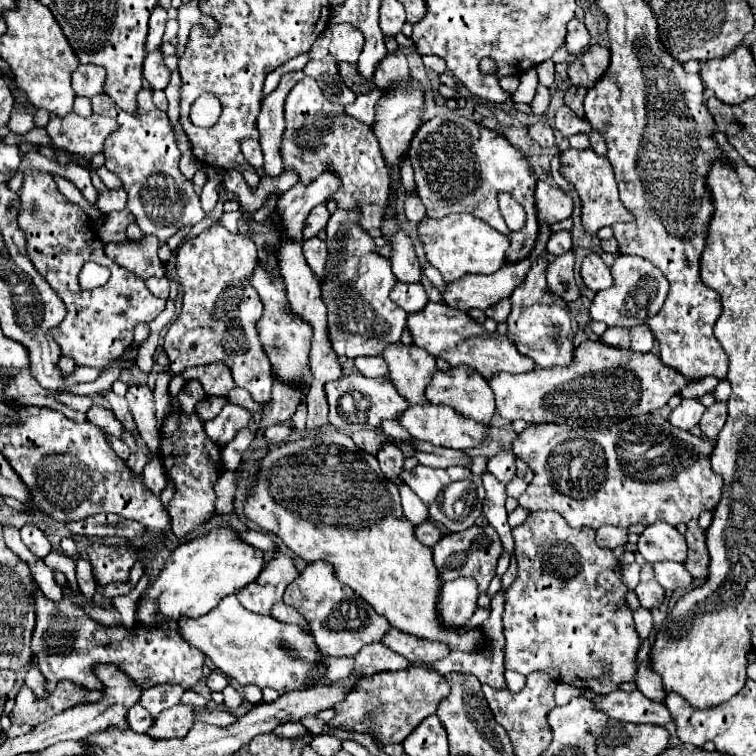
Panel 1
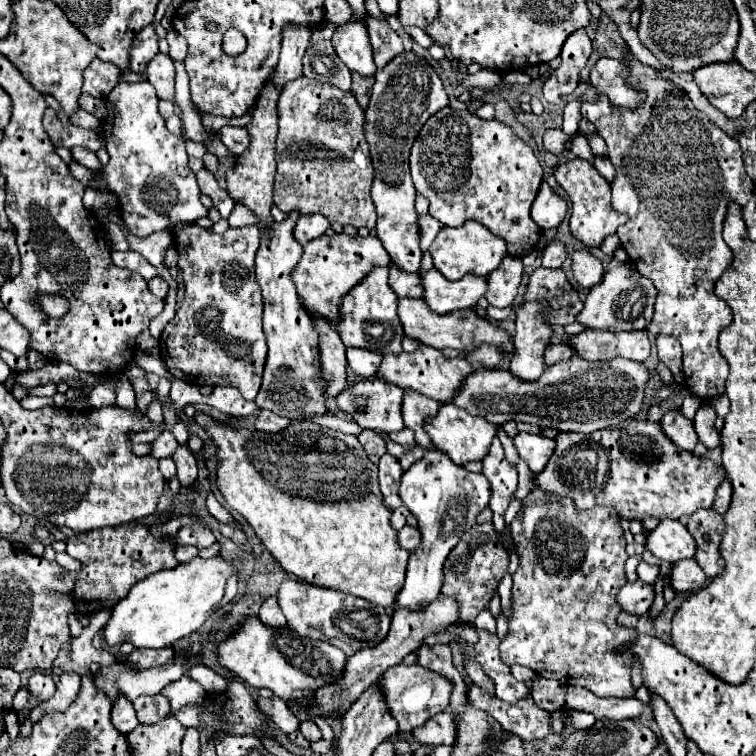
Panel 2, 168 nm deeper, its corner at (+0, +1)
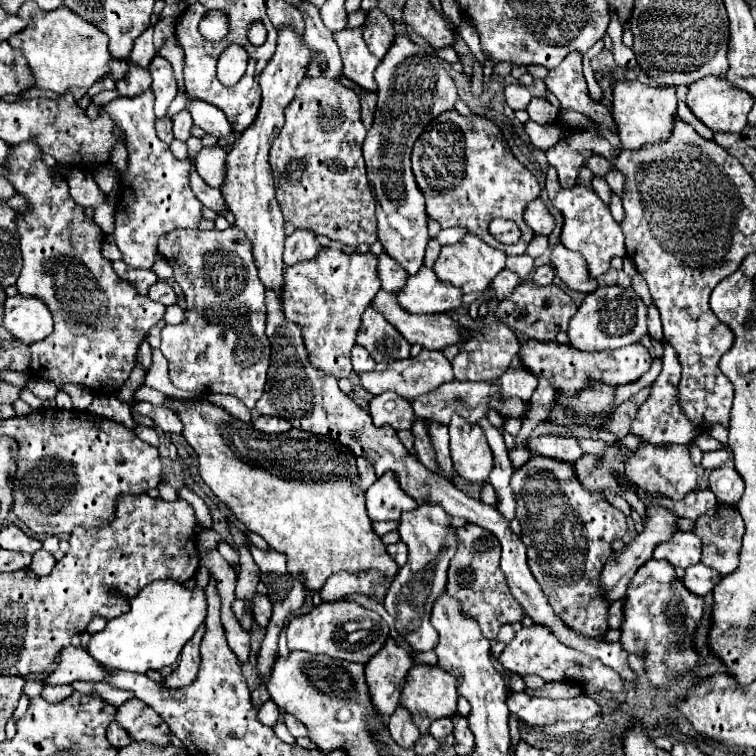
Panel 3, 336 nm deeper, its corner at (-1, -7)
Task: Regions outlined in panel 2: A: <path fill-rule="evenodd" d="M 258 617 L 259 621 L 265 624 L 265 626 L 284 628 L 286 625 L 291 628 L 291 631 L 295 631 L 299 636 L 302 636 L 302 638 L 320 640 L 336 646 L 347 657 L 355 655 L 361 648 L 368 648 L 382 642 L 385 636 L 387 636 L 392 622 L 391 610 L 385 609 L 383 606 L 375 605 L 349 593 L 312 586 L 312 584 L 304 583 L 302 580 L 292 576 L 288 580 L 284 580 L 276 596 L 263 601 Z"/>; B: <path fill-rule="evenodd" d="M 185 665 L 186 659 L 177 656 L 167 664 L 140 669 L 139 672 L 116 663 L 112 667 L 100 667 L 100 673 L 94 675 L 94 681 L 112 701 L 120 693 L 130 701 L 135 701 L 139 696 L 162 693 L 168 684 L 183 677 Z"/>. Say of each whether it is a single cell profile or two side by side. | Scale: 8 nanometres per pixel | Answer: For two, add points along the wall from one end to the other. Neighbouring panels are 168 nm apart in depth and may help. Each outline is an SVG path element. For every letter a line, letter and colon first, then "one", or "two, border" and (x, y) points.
A: two, border (276, 596), (279, 609), (283, 614), (286, 624)
B: one

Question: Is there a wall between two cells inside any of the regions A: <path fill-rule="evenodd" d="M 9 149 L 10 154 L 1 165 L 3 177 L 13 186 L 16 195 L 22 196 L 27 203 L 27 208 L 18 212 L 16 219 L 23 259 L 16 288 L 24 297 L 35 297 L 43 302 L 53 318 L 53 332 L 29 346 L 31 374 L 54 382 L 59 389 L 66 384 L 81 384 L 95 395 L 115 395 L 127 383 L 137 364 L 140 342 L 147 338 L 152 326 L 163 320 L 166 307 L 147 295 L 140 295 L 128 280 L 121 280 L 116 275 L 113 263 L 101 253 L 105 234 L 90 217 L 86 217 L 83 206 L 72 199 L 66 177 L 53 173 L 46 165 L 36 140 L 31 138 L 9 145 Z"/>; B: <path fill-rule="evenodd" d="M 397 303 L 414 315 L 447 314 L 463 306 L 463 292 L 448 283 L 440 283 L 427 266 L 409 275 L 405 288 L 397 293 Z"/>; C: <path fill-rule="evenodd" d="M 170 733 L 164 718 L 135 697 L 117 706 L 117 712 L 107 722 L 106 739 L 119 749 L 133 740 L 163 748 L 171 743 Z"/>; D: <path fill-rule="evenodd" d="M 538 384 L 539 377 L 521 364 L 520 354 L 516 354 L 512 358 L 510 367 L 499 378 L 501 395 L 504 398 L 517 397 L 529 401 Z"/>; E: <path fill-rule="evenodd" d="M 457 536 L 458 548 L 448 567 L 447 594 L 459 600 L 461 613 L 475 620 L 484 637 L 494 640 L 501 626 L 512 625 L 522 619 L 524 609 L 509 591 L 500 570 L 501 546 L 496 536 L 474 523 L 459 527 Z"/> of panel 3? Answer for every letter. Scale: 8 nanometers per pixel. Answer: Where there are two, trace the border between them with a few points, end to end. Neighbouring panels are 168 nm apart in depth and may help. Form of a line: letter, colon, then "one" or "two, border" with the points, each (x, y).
A: one
B: one
C: two, border (111, 719), (115, 720), (133, 739)
D: one
E: one

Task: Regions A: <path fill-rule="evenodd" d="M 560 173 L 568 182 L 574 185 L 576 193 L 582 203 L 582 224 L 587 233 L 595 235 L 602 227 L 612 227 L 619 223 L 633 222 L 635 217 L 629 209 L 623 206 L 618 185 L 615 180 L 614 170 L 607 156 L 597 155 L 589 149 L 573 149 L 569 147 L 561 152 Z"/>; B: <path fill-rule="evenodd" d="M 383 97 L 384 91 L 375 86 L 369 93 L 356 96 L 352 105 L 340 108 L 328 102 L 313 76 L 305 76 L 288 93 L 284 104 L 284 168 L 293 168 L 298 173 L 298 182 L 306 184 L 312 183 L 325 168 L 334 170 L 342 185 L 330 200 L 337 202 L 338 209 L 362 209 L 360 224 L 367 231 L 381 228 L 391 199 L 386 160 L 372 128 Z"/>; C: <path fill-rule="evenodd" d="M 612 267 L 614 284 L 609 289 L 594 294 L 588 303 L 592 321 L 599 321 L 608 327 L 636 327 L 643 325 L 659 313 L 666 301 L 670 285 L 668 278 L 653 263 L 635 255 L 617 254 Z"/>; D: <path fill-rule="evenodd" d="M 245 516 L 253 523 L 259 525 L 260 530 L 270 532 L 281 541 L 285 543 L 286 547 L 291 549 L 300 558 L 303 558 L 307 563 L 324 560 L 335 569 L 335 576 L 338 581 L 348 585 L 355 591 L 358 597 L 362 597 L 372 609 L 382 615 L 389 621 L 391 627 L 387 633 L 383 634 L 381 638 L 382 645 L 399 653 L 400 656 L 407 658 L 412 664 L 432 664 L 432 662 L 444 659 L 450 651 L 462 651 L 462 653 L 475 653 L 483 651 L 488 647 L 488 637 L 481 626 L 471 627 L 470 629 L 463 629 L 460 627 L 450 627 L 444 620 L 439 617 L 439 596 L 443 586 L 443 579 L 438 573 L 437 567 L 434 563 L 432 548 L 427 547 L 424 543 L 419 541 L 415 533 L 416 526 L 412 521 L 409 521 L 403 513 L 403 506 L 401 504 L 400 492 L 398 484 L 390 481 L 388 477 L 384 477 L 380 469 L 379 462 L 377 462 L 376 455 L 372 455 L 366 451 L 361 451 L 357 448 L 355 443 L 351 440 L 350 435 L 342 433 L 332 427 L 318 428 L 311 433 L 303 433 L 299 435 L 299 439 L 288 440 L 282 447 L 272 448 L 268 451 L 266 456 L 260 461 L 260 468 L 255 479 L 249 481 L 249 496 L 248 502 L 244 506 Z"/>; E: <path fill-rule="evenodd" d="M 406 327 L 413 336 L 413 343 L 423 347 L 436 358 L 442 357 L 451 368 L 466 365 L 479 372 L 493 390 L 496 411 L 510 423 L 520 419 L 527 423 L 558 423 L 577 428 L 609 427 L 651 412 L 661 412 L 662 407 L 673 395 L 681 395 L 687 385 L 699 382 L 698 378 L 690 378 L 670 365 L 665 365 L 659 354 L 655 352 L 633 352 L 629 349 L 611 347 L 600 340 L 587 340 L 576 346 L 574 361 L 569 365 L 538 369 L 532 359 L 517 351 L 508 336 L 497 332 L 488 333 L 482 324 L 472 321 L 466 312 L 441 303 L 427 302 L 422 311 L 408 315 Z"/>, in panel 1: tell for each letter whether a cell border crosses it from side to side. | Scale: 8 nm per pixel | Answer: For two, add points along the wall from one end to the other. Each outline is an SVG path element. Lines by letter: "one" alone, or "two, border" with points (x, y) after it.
A: one
B: two, border (344, 108), (343, 110), (350, 116), (371, 126)
C: one
D: two, border (391, 627), (394, 626), (418, 638), (442, 641), (450, 650)
E: two, border (535, 368), (521, 373), (497, 372), (487, 381)

